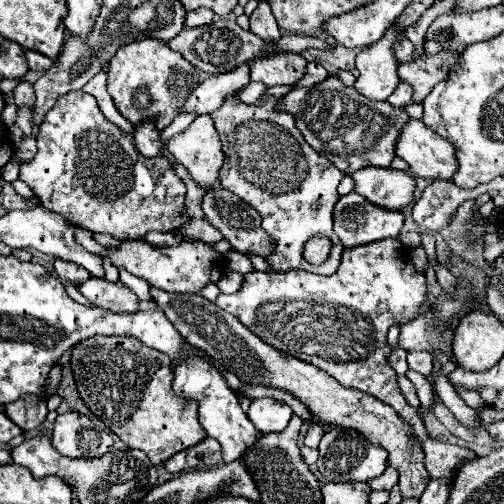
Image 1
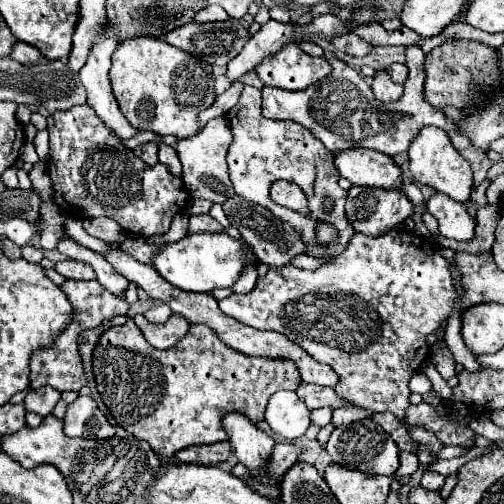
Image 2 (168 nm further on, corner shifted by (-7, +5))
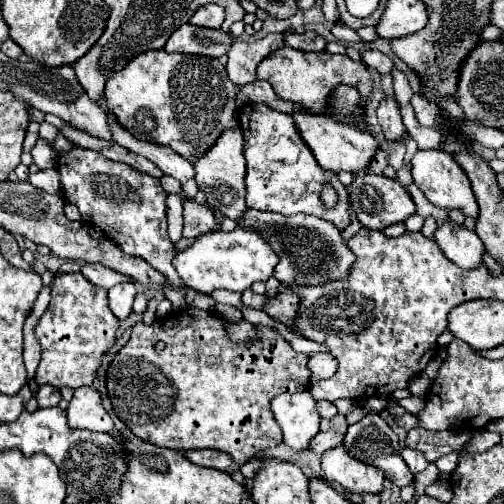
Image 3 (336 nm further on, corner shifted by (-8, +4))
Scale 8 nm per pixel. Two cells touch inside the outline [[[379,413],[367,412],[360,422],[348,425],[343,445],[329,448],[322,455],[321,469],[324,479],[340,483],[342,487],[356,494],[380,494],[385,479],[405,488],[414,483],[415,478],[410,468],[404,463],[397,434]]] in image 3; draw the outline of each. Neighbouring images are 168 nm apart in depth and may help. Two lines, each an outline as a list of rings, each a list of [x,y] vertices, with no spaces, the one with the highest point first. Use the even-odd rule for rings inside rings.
[[[367,412],[367,416],[364,416],[360,422],[348,425],[343,445],[348,449],[348,453],[353,458],[369,466],[381,469],[384,472],[385,479],[390,480],[402,489],[414,483],[415,478],[410,468],[404,463],[401,455],[402,450],[398,443],[399,438],[396,436],[397,434],[390,428],[390,422],[384,421],[380,415],[379,413]]]
[[[344,445],[329,448],[322,455],[324,479],[340,483],[356,494],[380,494],[385,481],[384,472],[353,458]]]

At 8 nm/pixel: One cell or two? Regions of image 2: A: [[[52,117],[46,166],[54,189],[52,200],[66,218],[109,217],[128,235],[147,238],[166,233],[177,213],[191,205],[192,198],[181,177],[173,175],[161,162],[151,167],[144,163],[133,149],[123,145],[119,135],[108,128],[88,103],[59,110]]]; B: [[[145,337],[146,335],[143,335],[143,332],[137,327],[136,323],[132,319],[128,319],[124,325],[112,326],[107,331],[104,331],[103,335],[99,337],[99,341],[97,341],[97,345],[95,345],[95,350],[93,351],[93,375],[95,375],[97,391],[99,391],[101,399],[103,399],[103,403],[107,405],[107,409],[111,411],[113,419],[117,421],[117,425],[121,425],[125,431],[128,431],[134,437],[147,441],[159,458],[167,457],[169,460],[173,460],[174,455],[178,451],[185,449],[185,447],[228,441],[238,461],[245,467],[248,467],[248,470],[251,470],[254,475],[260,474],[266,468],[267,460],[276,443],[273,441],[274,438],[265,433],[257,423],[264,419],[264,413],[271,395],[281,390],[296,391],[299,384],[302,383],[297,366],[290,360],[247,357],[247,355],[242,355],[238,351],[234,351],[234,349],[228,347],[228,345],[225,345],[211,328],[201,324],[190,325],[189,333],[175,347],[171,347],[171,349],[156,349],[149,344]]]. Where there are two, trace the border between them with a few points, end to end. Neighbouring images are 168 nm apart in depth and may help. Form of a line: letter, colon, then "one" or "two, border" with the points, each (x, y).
A: one
B: two, border (256, 423), (243, 412), (228, 410), (220, 418), (221, 426), (226, 432), (228, 440)

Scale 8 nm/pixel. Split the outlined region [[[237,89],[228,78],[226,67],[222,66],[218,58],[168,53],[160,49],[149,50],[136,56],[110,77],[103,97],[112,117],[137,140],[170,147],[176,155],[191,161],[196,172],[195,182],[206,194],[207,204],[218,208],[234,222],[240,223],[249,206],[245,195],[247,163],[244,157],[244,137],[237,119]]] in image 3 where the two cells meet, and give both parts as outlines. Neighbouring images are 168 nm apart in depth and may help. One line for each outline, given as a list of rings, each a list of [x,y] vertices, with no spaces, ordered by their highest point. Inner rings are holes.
[[[164,49],[144,52],[109,78],[105,85],[107,110],[125,131],[137,140],[153,142],[172,148],[176,155],[191,162],[208,152],[225,129],[239,127],[237,119],[237,89],[228,78],[226,67],[218,58],[209,56],[168,53]]]
[[[241,128],[225,129],[208,152],[192,163],[196,172],[195,182],[198,188],[206,194],[207,204],[218,208],[224,216],[234,222],[240,223],[249,208],[245,195],[247,193],[245,187],[247,163],[244,157],[244,137]]]

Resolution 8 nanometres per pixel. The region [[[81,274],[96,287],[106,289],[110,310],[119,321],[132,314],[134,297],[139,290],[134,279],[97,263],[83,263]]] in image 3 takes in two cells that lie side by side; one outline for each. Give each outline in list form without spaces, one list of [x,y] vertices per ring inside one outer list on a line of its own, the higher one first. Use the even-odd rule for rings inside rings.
[[[83,263],[81,274],[96,287],[105,288],[106,291],[125,282],[135,283],[135,280],[131,279],[130,276],[111,270],[107,266],[103,266],[103,264]]]
[[[125,282],[107,291],[110,310],[119,321],[126,320],[132,314],[138,290],[138,284]]]

